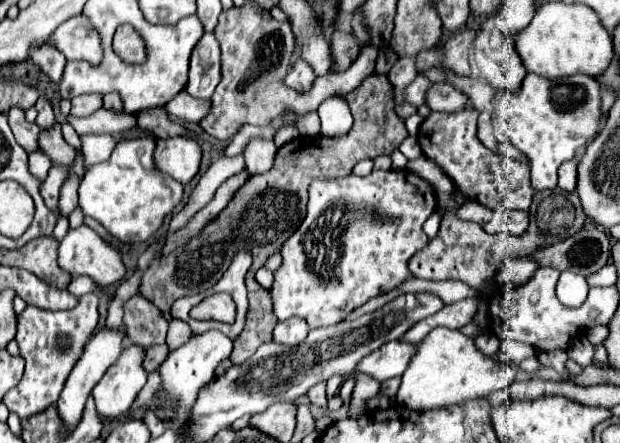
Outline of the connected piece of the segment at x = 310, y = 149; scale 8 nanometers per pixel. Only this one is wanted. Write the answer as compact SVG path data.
M372 74L372 76L364 78L364 82L356 90L346 94L346 102L350 106L354 106L354 120L356 120L352 130L346 136L338 136L338 138L304 136L304 138L296 138L296 140L284 144L278 150L278 154L276 154L274 166L266 174L250 176L246 180L246 184L242 188L238 188L238 192L230 200L230 204L218 214L218 218L214 218L198 236L194 236L190 240L190 244L186 244L184 248L174 250L170 256L162 256L160 260L154 260L150 264L150 268L142 276L142 286L140 286L142 296L146 296L162 314L166 314L166 312L170 312L170 306L174 304L174 300L212 288L218 282L218 278L222 276L222 272L230 266L230 260L234 258L234 254L238 250L252 252L252 268L248 272L248 284L246 284L246 288L248 288L248 302L250 302L248 316L246 316L246 328L234 340L234 352L230 356L230 360L234 364L244 364L258 350L260 344L272 340L272 330L274 330L276 322L278 322L278 318L274 316L274 310L272 310L270 290L264 290L254 280L256 270L264 266L268 256L280 252L282 244L298 230L298 224L302 224L302 220L306 216L306 204L308 204L308 186L310 186L312 180L316 180L316 178L342 178L342 176L348 176L348 174L352 174L352 168L356 166L356 162L360 162L364 158L376 158L376 156L382 156L382 154L390 156L392 150L396 150L402 144L402 140L408 134L406 134L404 120L394 110L394 100L392 98L394 98L392 96L392 88L390 88L390 82L388 82L386 76Z

